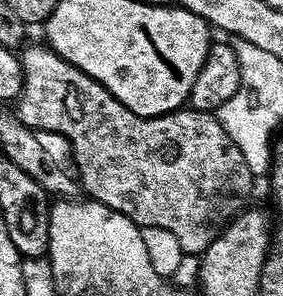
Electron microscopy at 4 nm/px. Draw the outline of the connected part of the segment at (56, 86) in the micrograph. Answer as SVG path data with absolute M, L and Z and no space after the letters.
M27 45L20 54L24 84L22 85L22 97L17 99L16 102L16 106L18 106L16 107L18 118L25 126L31 126L36 131L45 132L47 130L50 134L59 134L60 137L67 138L70 141L70 146L74 149L74 162L78 165L78 170L76 169L77 177L81 181L83 191L93 201L104 204L108 208L112 208L116 212L128 216L128 220L132 220L140 228L143 226L168 228L168 232L176 235L176 241L180 243L180 248L185 254L188 256L202 255L212 244L212 240L216 240L219 234L230 225L235 215L247 205L246 197L250 194L252 175L248 164L244 160L244 152L240 152L240 148L236 148L232 136L228 136L228 132L224 132L224 128L220 125L217 117L213 113L204 110L183 108L173 110L170 114L162 114L158 118L141 118L140 116L136 116L136 112L132 112L127 106L120 104L120 100L113 98L92 76L88 76L83 70L73 66L71 62L61 58L55 50L50 49L49 45L41 45Z

